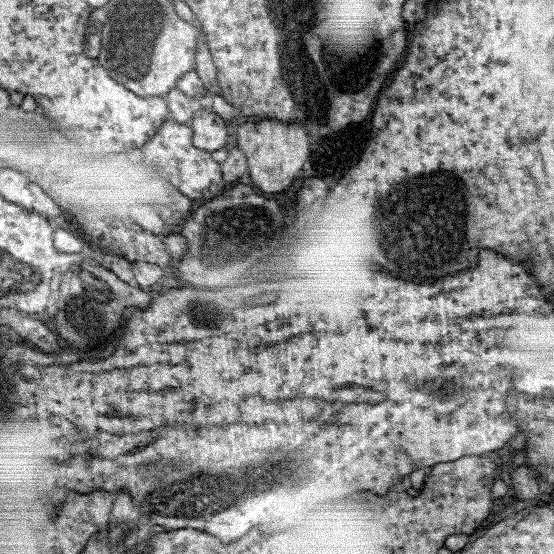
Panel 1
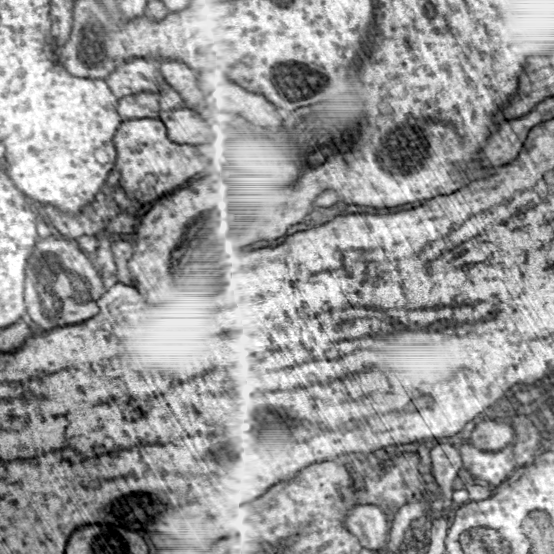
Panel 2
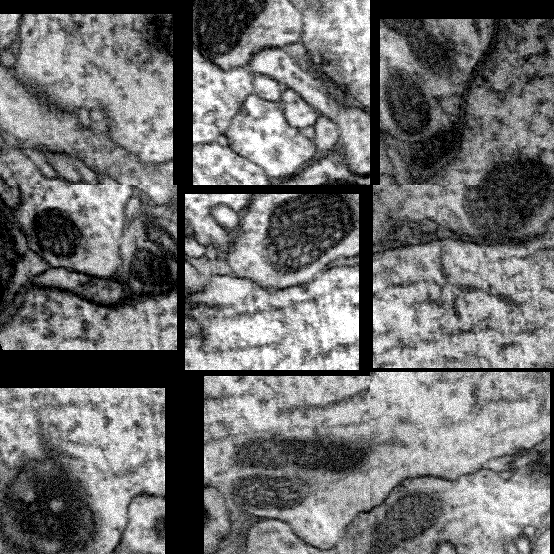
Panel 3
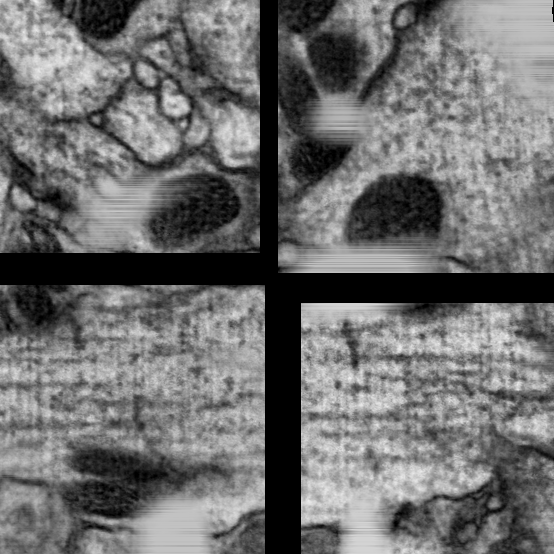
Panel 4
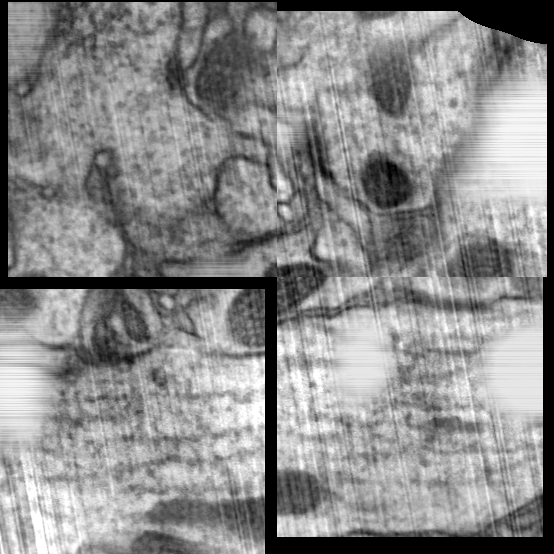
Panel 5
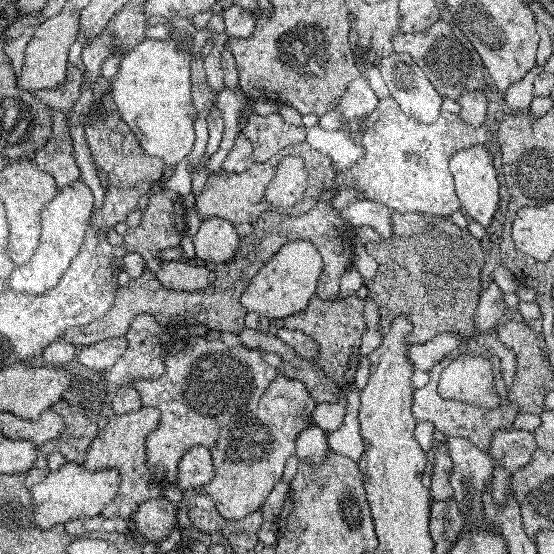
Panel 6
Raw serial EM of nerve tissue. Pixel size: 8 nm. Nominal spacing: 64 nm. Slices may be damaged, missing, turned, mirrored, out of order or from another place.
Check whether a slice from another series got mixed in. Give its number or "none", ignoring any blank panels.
6

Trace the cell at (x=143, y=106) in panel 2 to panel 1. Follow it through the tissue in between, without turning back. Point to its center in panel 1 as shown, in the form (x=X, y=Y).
(x=181, y=109)

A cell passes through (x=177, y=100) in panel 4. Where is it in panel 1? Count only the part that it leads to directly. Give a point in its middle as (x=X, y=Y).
(x=209, y=134)

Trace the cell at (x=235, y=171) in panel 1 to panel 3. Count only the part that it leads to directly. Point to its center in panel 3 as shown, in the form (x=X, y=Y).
(x=326, y=135)

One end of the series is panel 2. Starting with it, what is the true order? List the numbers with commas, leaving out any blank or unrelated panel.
2, 5, 3, 4, 1

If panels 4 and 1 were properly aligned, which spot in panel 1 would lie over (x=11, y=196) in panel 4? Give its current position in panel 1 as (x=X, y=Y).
(x=56, y=241)

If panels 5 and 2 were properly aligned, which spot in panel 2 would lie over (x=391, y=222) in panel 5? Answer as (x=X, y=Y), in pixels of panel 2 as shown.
(x=305, y=116)

